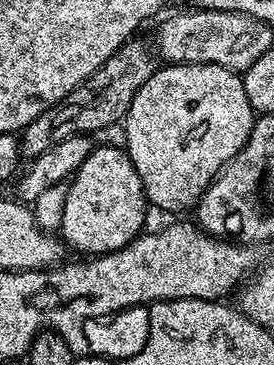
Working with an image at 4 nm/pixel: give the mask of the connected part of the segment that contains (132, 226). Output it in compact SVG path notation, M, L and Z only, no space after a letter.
M122 145L99 146L92 149L91 154L81 164L81 168L70 179L65 196L65 216L61 216L58 233L68 247L80 250L83 256L111 254L115 250L125 248L144 233L143 221L147 218L149 203L143 194L141 176L137 176L137 168L133 168L133 160Z

